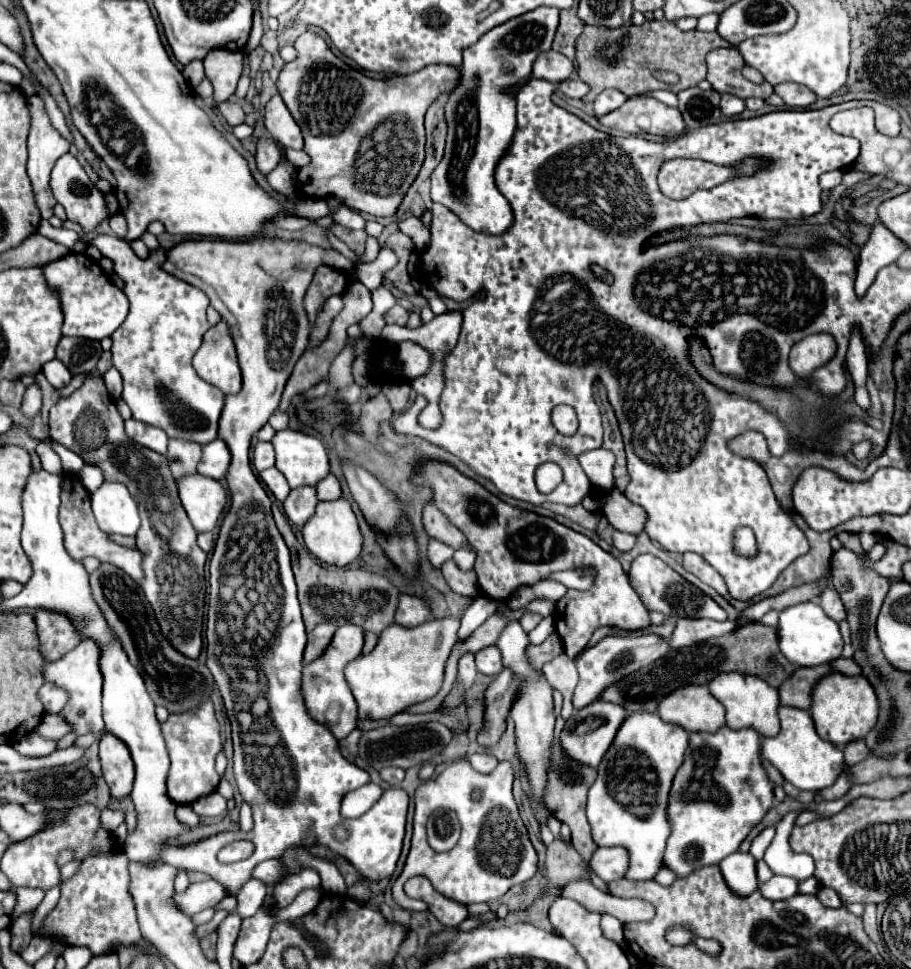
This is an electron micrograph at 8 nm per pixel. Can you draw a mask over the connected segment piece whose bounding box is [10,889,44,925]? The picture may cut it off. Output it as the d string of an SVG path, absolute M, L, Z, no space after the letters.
M18 889L18 891L16 891L16 905L14 905L12 913L10 913L10 925L12 925L20 915L34 911L34 909L40 905L42 899L44 899L44 891L40 891L40 889L34 889L34 891L32 891L32 889Z

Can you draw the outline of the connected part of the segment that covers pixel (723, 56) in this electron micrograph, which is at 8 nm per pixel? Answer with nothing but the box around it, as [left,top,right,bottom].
[706,47,772,99]

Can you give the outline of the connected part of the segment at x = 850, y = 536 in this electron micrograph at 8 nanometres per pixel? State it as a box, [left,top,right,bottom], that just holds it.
[838,533,864,555]

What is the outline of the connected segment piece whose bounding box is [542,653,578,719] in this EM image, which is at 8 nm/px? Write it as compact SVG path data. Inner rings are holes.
M560 653L558 657L554 657L552 661L544 663L542 667L548 683L558 689L562 695L564 695L564 707L562 707L562 717L568 719L574 715L574 707L572 707L572 693L574 693L574 687L578 683L578 671L576 671L576 665L574 665L574 659L570 659L566 653Z

